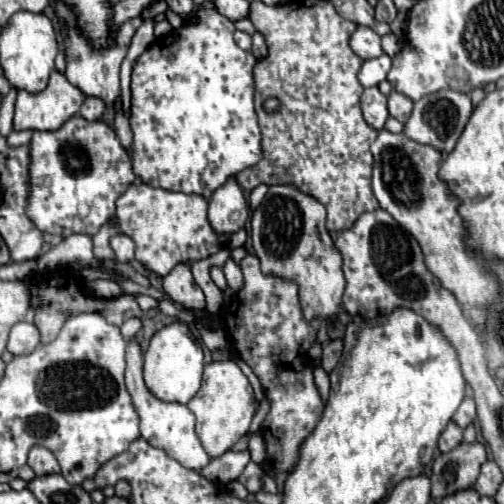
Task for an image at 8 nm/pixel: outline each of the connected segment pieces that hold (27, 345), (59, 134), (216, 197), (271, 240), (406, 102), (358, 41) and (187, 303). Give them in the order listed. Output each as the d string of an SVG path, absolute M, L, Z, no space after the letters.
M20 321L12 327L10 339L8 339L8 351L12 355L24 355L30 353L40 343L40 331L34 323Z
M80 115L58 131L36 131L30 141L30 195L28 219L52 235L96 235L114 217L116 199L134 181L130 155L120 145L114 129L104 121L88 123Z
M234 177L212 193L208 221L218 235L234 235L248 221L248 203Z
M272 185L260 203L260 207L252 213L252 241L256 257L260 259L260 267L264 275L278 275L286 281L298 285L300 307L308 321L324 319L334 323L338 319L338 311L342 307L342 295L346 289L346 279L342 273L342 257L334 249L332 237L326 229L326 209L314 197L288 187L288 185Z
M392 91L388 95L388 111L394 119L398 119L400 123L406 123L410 113L412 113L412 107L414 107L414 101L398 91Z
M358 25L358 29L352 33L350 47L360 59L374 59L384 53L380 45L380 37L370 27L362 27L362 25Z
M178 263L166 277L164 277L164 293L184 309L196 309L204 311L206 299L202 289L196 285L190 267L184 263Z

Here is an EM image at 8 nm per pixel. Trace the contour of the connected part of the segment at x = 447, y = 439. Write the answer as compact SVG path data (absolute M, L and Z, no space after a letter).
M450 421L448 427L446 427L446 429L442 431L442 435L440 435L438 449L440 449L442 453L448 453L448 451L452 451L454 447L458 447L458 443L462 443L462 429Z

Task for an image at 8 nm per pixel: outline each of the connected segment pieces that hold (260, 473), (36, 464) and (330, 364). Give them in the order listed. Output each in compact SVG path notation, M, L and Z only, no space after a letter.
M250 461L250 463L246 465L246 469L242 471L242 475L240 475L240 483L242 483L250 493L262 491L262 485L264 485L264 469L262 469L258 463Z
M32 447L28 453L28 465L34 469L36 475L48 475L48 473L60 473L60 465L56 457L46 447Z
M340 339L330 341L330 343L324 347L324 351L322 351L322 363L320 363L322 369L324 369L326 373L330 373L330 371L336 367L340 355L342 355L342 341L340 341Z

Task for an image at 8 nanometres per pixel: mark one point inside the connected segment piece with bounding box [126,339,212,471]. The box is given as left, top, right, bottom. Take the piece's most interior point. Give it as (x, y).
(170, 426)

